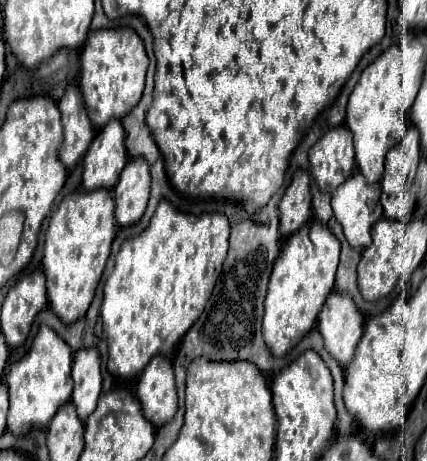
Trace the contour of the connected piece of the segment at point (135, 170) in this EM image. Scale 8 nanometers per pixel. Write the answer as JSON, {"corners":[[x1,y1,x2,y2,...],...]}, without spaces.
{"corners":[[132,157,124,171,120,173,120,181,114,187,114,203,116,203,116,221,126,227,136,223,148,203,150,193,150,171,148,163,142,157]]}

